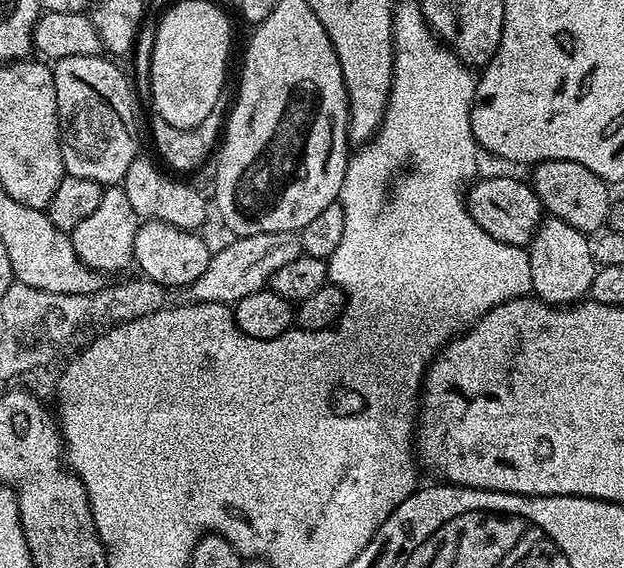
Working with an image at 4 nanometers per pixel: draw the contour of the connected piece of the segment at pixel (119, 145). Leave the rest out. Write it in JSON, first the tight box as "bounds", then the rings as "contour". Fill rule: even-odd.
{"bounds":[52,56,141,188],"contour":[[[66,56],[55,59],[52,66],[54,88],[58,92],[64,173],[82,180],[94,180],[105,188],[123,183],[126,168],[130,168],[130,164],[141,153],[140,130],[136,127],[136,110],[132,107],[132,86],[127,76],[107,60],[112,61],[104,56]]]}

